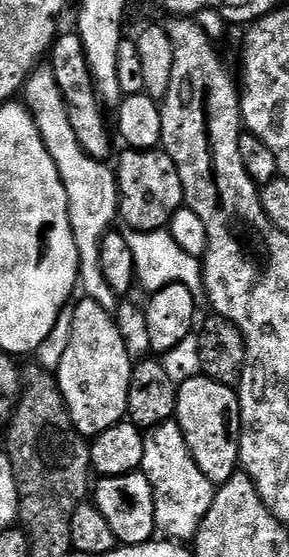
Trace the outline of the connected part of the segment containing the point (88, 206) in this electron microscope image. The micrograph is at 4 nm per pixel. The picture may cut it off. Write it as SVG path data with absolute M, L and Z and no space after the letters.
M38 66L29 76L25 83L23 102L37 122L39 133L45 138L47 149L59 169L61 180L69 194L69 220L81 262L80 286L83 291L85 287L84 294L99 301L99 305L110 309L116 308L119 296L111 289L111 285L107 285L107 277L103 277L101 264L101 242L116 224L113 222L118 222L119 219L119 192L114 168L108 162L92 159L83 149L83 145L79 145L79 137L75 137L75 129L71 129L69 106L65 103L63 93L48 66Z

